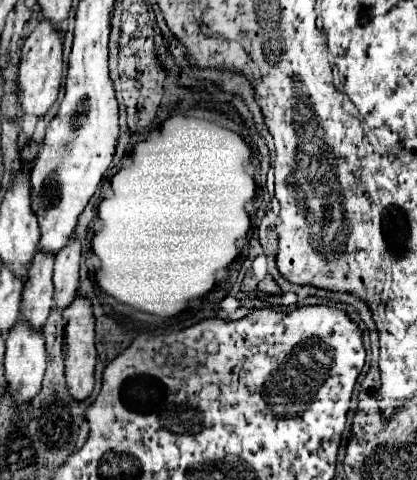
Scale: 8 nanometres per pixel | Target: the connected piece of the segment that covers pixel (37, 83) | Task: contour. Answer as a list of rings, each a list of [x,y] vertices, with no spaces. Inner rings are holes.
[[[44,18],[38,22],[36,30],[24,40],[20,50],[20,62],[18,62],[18,84],[16,84],[16,98],[24,114],[44,116],[50,106],[54,104],[62,80],[62,40],[60,34],[54,34],[50,30],[50,22],[44,22]]]

